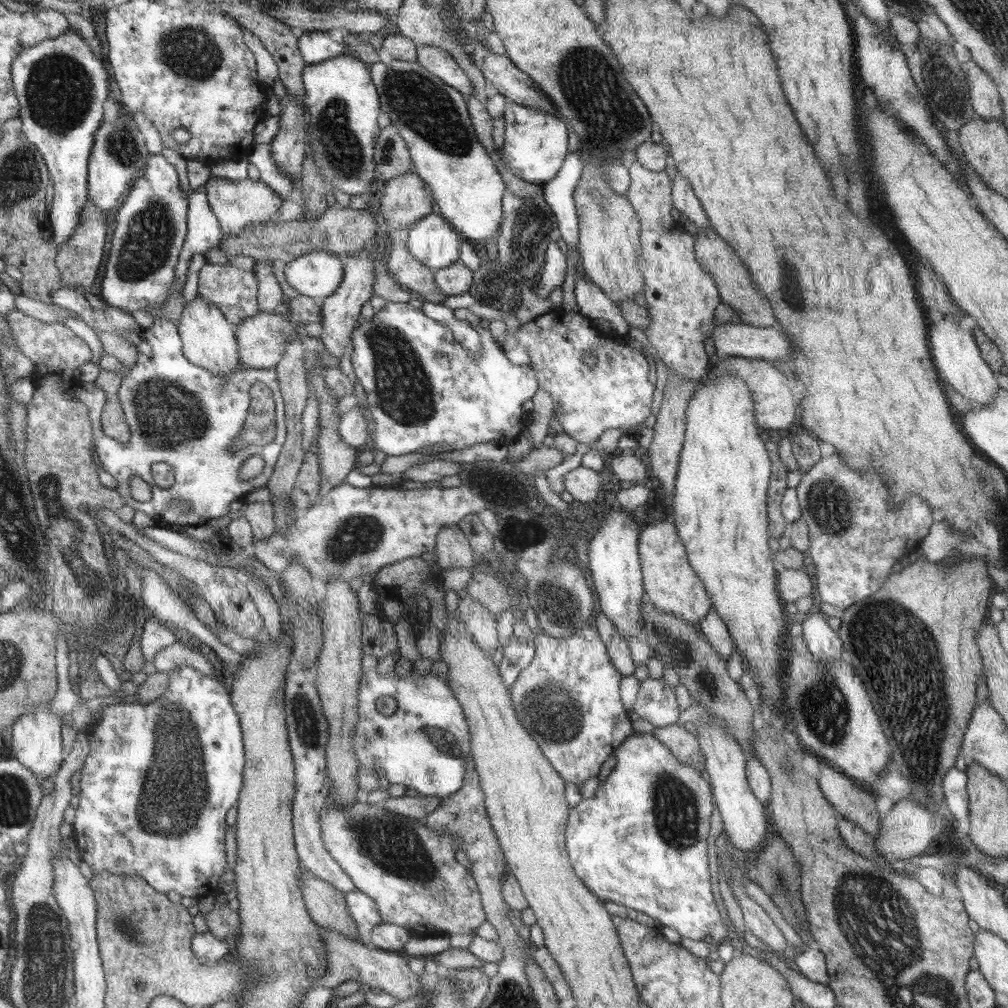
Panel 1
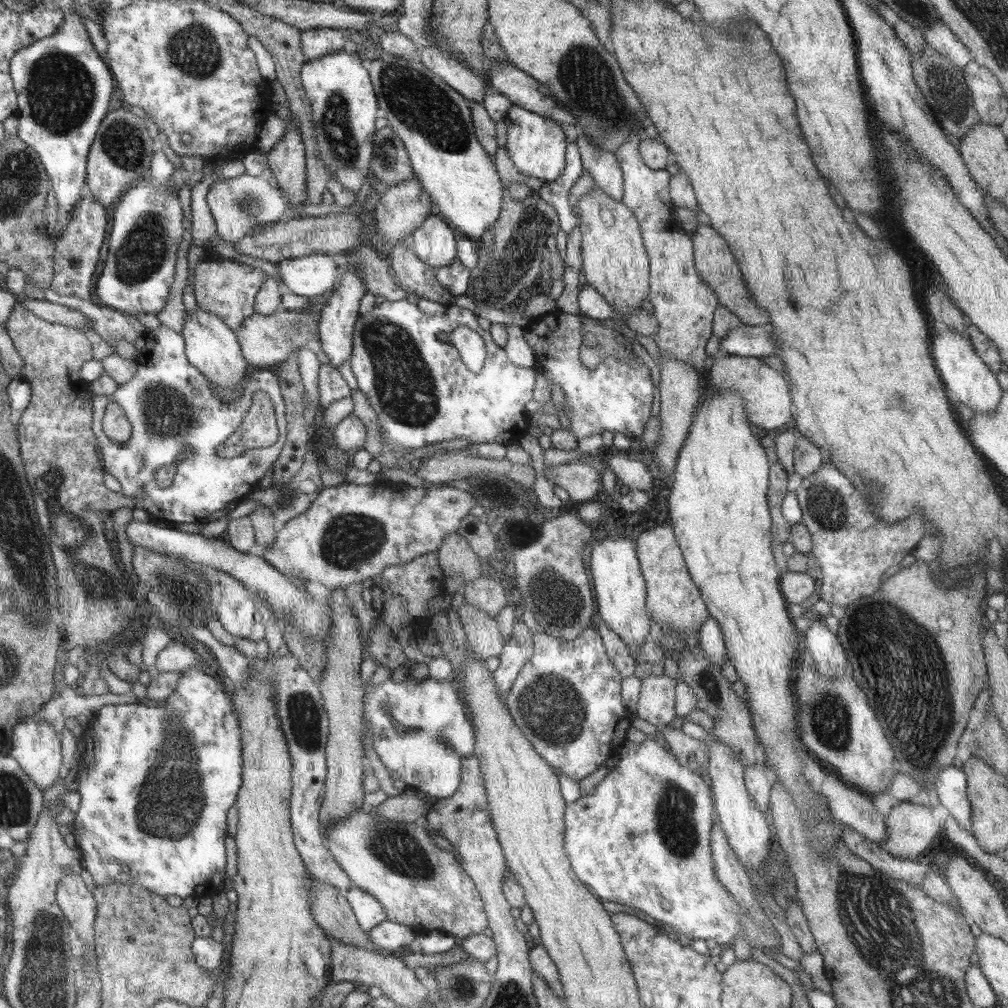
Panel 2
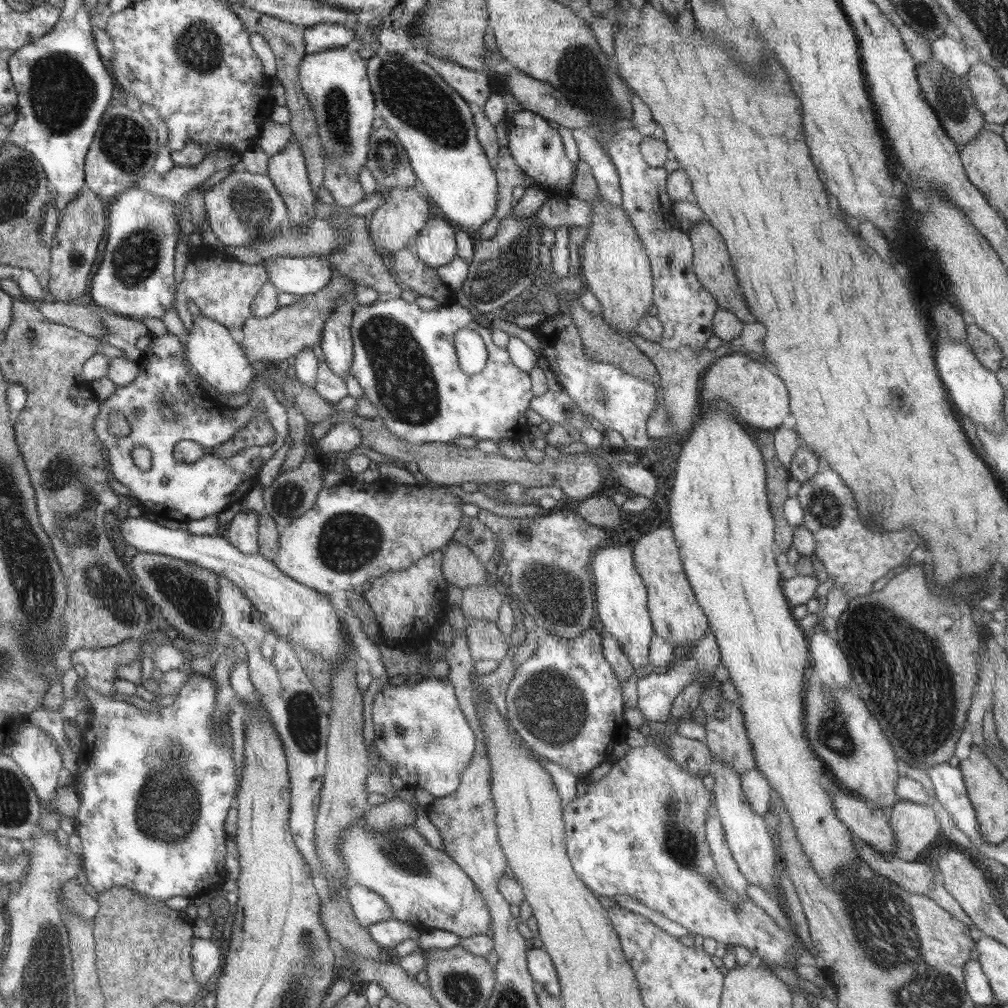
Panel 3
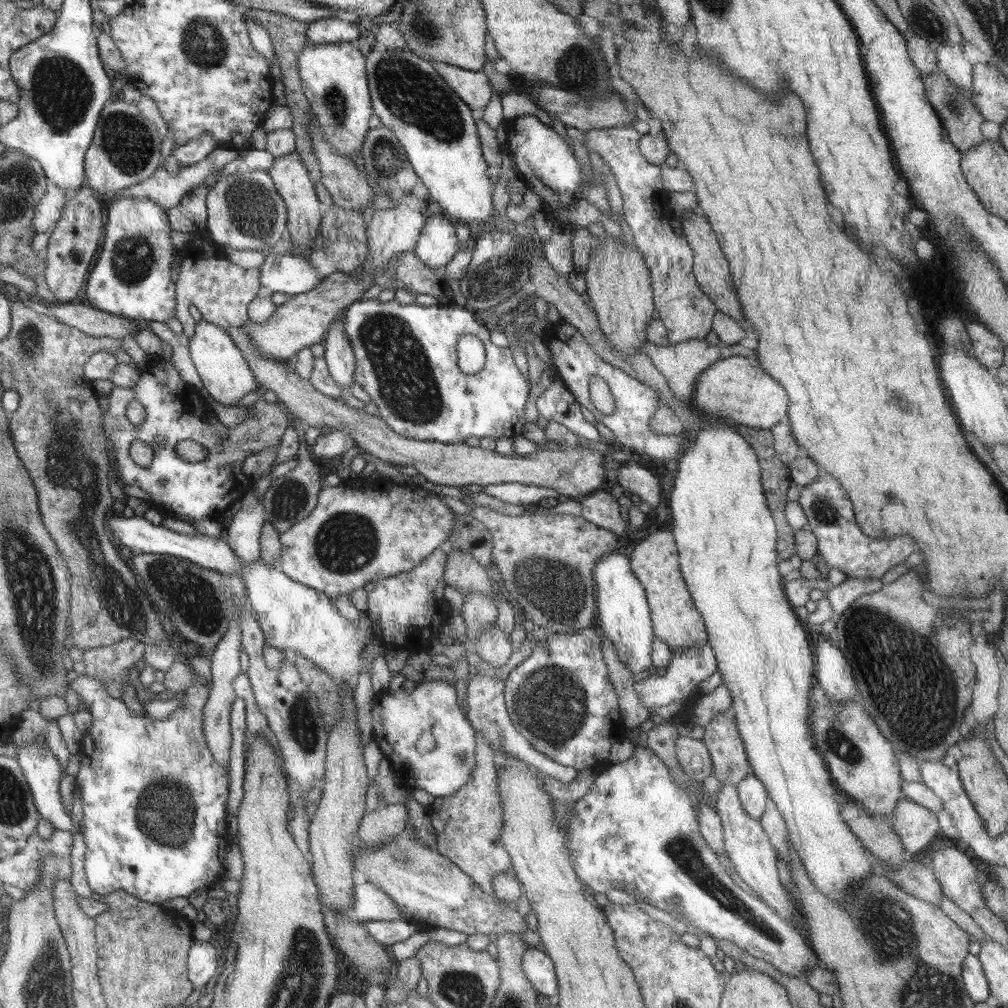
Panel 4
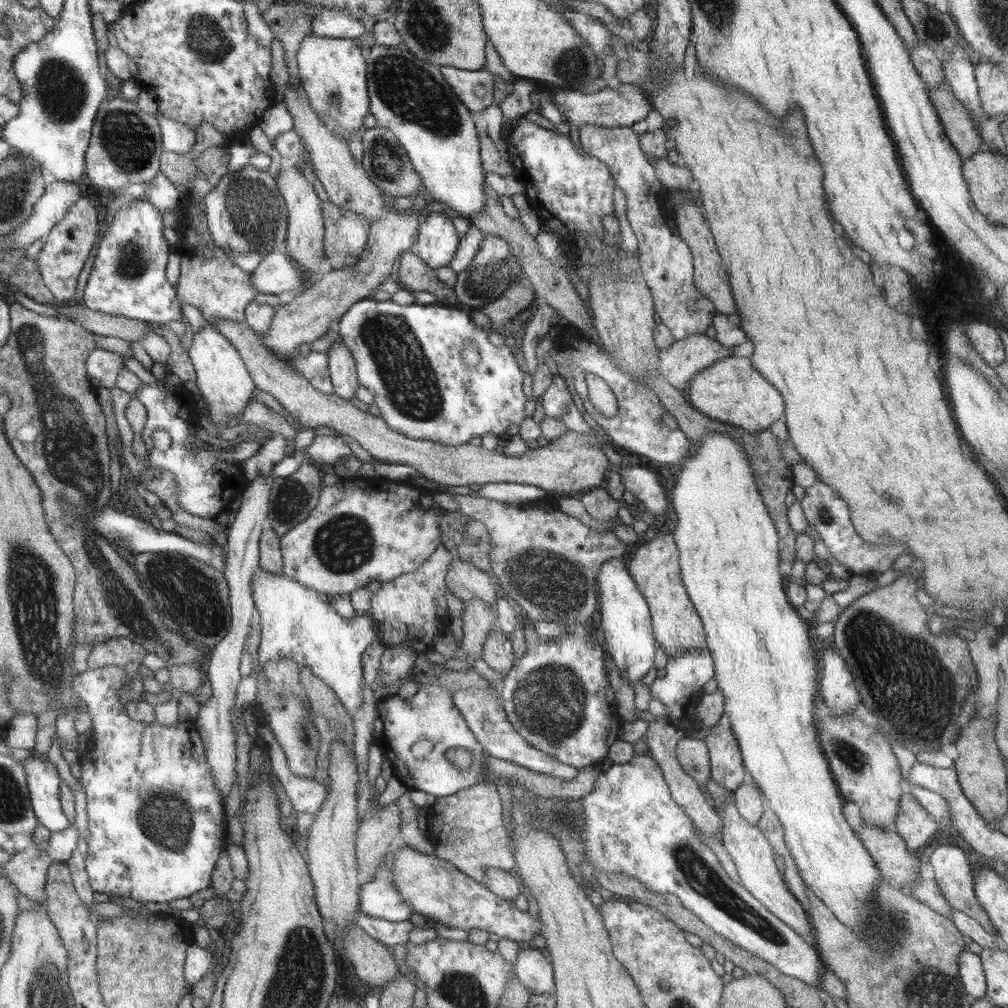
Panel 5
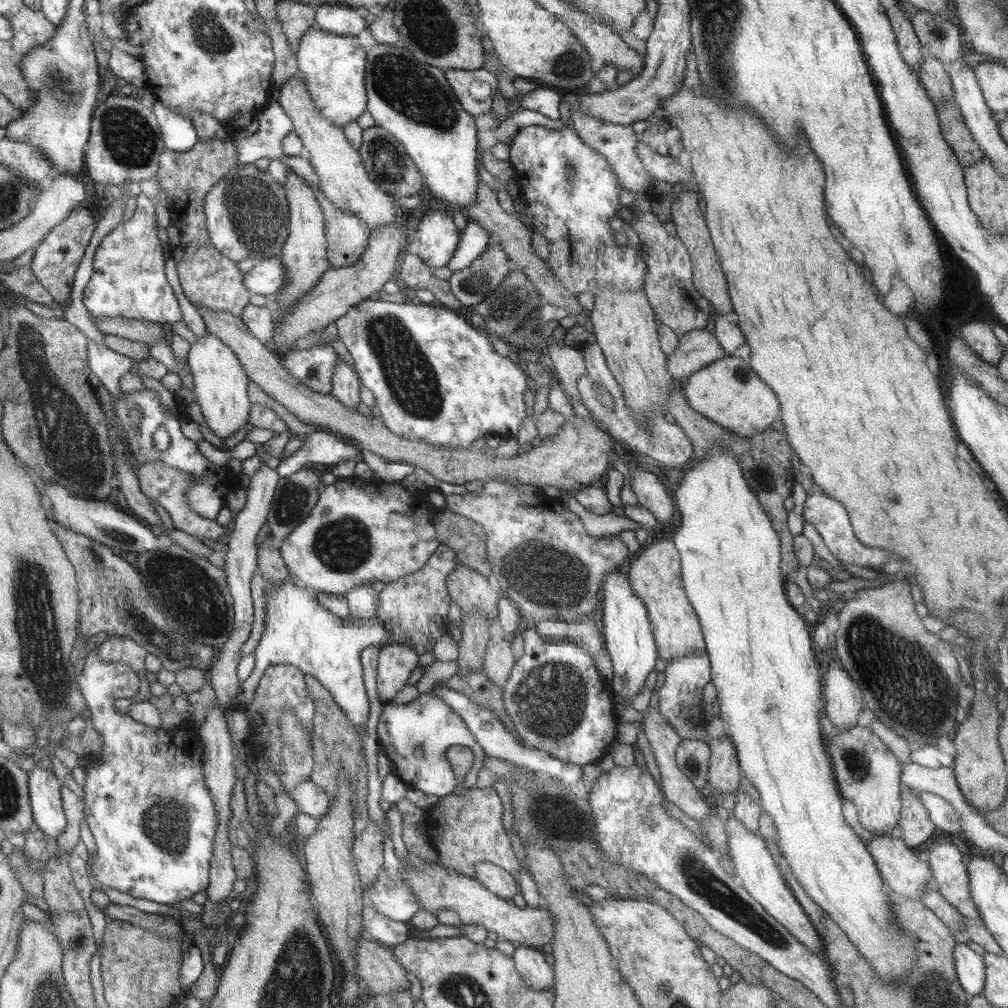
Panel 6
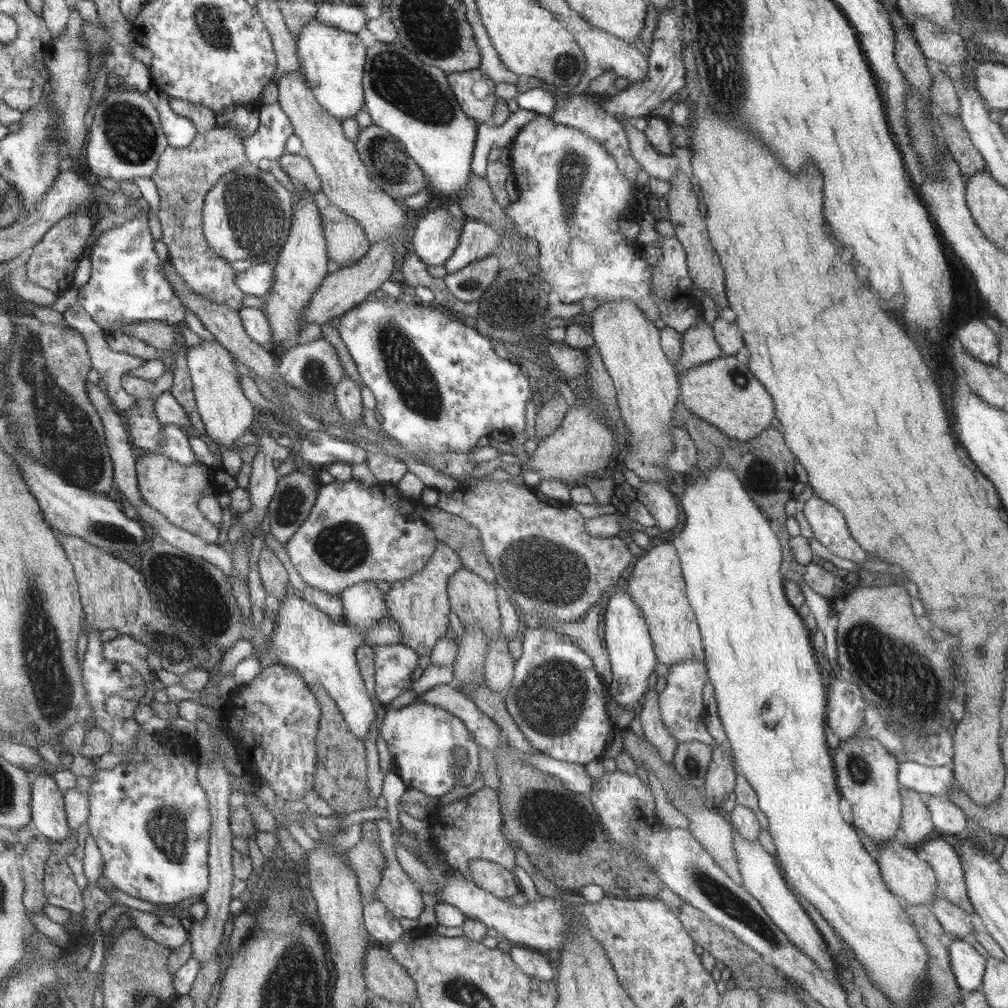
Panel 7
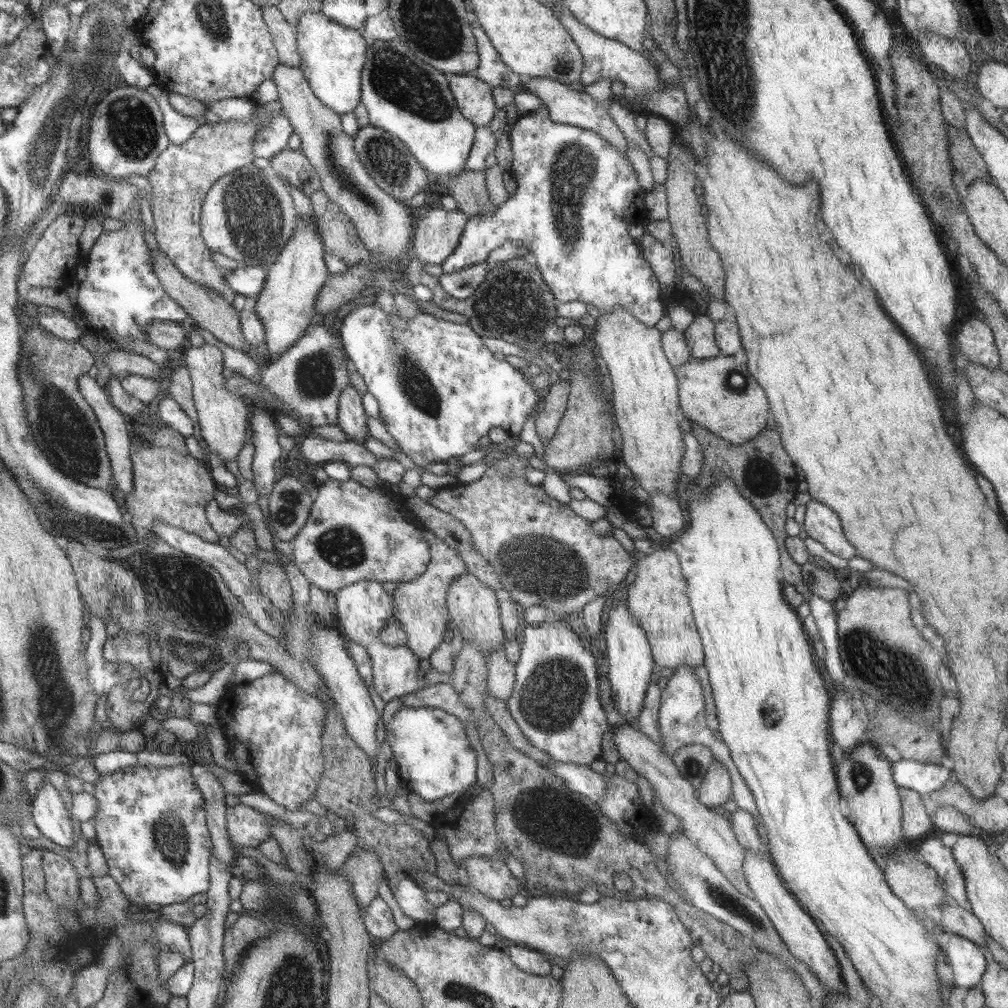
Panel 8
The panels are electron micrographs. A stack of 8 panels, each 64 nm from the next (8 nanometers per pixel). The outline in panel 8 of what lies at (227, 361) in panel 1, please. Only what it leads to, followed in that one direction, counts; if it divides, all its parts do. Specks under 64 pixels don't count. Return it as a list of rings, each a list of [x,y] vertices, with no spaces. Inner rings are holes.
[[[209,343],[204,346],[184,347],[184,362],[191,376],[193,384],[193,399],[198,413],[198,426],[200,426],[200,441],[205,447],[214,450],[222,462],[236,458],[238,452],[246,444],[248,432],[248,407],[246,398],[240,398],[239,393],[225,388],[225,380],[229,371],[224,367],[222,351]]]

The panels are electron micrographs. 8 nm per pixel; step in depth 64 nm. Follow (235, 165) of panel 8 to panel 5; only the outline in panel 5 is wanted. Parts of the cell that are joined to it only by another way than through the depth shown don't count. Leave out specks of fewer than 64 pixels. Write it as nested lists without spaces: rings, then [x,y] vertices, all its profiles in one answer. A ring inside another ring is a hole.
[[[228,146],[220,148],[208,148],[204,150],[196,160],[184,158],[180,154],[174,152],[163,152],[162,162],[159,164],[159,170],[178,190],[178,197],[182,200],[180,209],[185,207],[185,215],[183,216],[183,230],[178,231],[178,246],[175,252],[183,258],[180,261],[180,277],[178,284],[178,292],[181,303],[188,303],[200,310],[208,322],[216,322],[218,319],[228,319],[240,321],[246,315],[246,308],[254,301],[258,295],[256,286],[251,284],[251,273],[240,269],[234,263],[233,257],[229,256],[218,245],[215,244],[214,237],[208,230],[207,216],[197,209],[197,200],[203,200],[209,192],[214,190],[215,186],[220,182],[224,175],[229,173],[229,160],[224,158],[224,150]]]

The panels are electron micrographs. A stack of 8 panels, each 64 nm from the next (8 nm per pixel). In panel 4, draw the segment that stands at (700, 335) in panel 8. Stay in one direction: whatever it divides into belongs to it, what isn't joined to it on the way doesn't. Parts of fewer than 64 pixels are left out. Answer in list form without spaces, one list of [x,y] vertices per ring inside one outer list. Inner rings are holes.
[[[690,339],[681,343],[664,346],[647,341],[640,350],[651,358],[654,366],[666,377],[669,387],[675,392],[675,397],[688,408],[693,407],[693,390],[700,374],[716,361],[730,356],[755,358],[755,350],[745,348],[740,343],[725,344],[720,342],[718,344],[711,344],[706,339]]]

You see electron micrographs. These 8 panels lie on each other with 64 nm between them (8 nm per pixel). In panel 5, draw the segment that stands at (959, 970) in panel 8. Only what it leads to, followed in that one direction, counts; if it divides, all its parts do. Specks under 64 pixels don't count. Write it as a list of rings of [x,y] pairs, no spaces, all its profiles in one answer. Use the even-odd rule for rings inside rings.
[[[964,947],[959,956],[958,969],[960,981],[967,994],[975,1000],[986,998],[987,985],[980,955]]]

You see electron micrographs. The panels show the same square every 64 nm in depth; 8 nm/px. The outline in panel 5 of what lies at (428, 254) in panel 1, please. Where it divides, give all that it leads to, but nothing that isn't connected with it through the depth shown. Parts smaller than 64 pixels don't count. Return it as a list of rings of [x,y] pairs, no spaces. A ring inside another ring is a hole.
[[[426,211],[419,224],[416,254],[433,269],[448,266],[459,250],[458,240],[461,238],[446,213]]]

